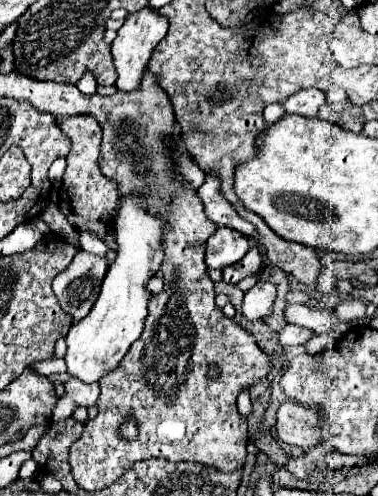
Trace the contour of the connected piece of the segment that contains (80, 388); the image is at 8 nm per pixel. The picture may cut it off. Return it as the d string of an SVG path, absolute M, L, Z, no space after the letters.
M71 378L65 382L65 396L61 396L57 402L57 408L53 408L53 420L63 420L75 412L75 408L83 406L89 408L99 398L99 384L85 384L77 378Z

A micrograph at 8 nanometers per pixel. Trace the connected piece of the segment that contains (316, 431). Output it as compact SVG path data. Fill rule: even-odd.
M285 402L277 412L277 436L285 444L311 448L321 442L319 414L297 402Z

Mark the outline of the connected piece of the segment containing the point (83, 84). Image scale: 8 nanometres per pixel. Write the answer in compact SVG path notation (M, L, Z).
M87 72L87 76L83 76L81 82L77 84L77 88L81 90L83 96L95 96L95 94L97 94L97 86L95 86L93 80L95 80L95 78L91 76L91 72Z

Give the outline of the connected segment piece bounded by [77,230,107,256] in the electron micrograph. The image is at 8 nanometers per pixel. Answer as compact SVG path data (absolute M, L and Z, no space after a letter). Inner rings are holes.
M77 230L77 236L79 236L79 244L83 246L83 250L89 250L93 254L107 254L107 246L93 234L89 232L83 232L83 230Z

